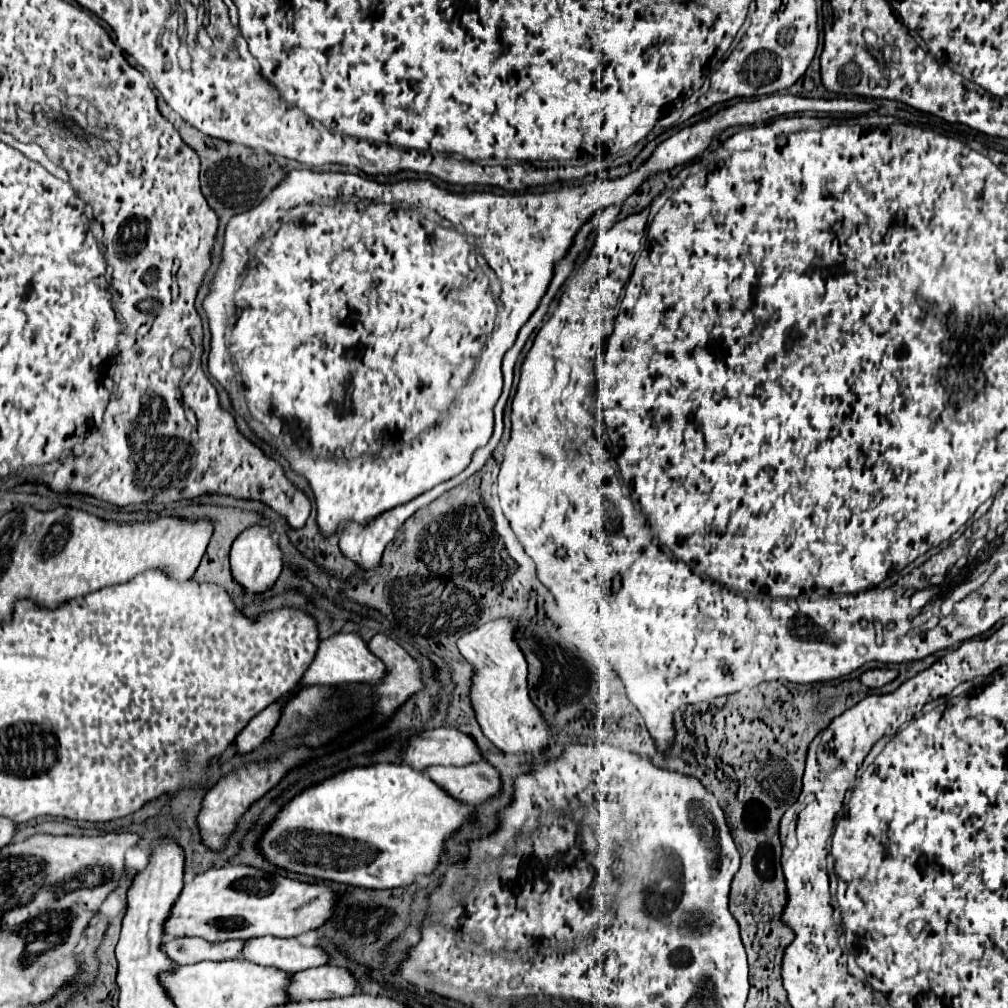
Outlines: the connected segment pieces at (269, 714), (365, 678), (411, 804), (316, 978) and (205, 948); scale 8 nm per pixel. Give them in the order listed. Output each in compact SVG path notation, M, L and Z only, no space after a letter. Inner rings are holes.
M276 701L272 707L266 707L262 713L258 713L242 731L240 735L234 739L234 747L236 747L236 755L246 755L252 753L254 749L258 749L262 745L262 741L272 733L272 729L276 727L278 719L280 719L280 709L282 709L282 701Z
M336 633L320 643L320 649L306 671L302 685L340 685L340 683L366 683L380 685L386 677L386 665L368 649L368 641L360 633Z
M394 763L354 767L294 797L262 837L260 849L268 861L292 873L368 889L394 889L408 887L418 877L434 873L442 863L444 841L470 819L472 811L450 797L424 771Z
M324 965L292 975L288 993L292 1001L304 1001L304 999L346 997L358 993L358 989L360 981L348 969Z
M180 937L166 941L166 953L174 957L178 965L192 965L200 961L224 961L224 959L240 959L244 949L244 941L222 941L210 943L200 937Z

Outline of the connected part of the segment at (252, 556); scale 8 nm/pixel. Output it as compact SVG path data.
M254 525L246 531L242 531L230 551L230 565L232 565L232 575L234 579L246 587L250 593L260 593L266 591L268 587L274 585L282 571L282 549L272 537L272 531L262 525Z

